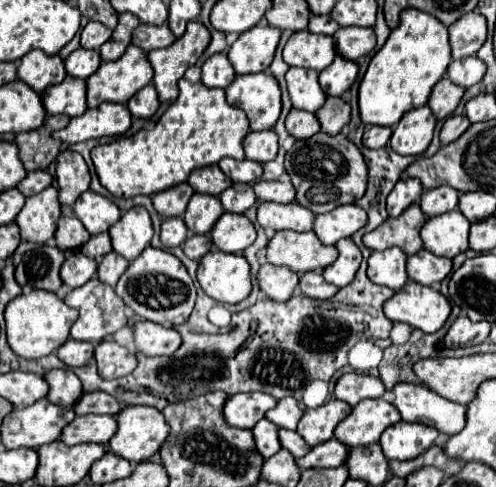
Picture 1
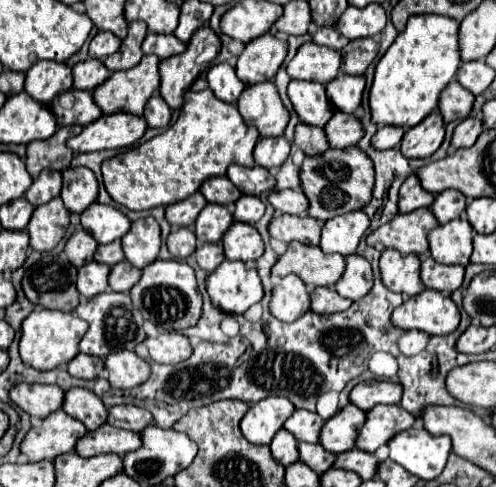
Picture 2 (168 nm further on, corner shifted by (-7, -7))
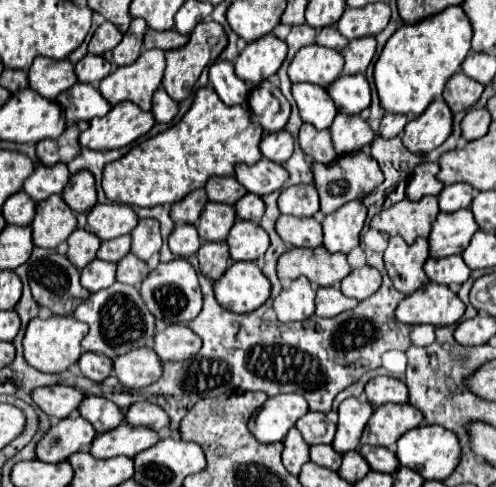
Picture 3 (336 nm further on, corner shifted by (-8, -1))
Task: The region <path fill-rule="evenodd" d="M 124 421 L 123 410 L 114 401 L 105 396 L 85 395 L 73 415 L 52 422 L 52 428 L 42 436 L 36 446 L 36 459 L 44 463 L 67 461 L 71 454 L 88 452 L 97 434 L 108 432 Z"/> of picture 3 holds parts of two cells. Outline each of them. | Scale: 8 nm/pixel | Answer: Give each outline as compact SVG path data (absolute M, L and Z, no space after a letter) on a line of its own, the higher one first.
M85 395L76 413L92 424L97 434L108 432L124 421L123 410L105 396Z
M76 412L52 422L51 427L35 449L35 458L44 463L67 461L71 454L88 452L94 437L97 436L92 424Z

